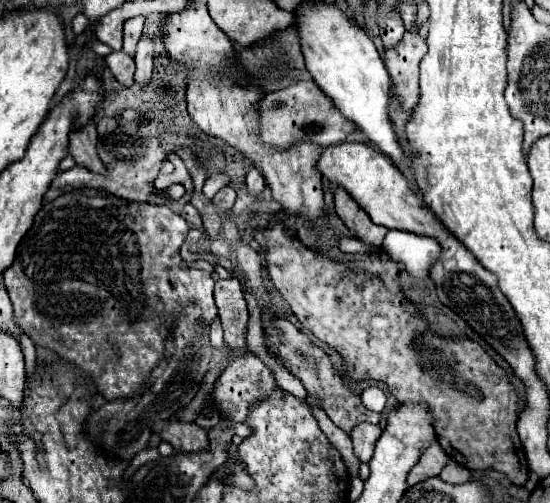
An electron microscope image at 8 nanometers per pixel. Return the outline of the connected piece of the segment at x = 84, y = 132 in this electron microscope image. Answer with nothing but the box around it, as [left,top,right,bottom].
[68,121,104,175]

